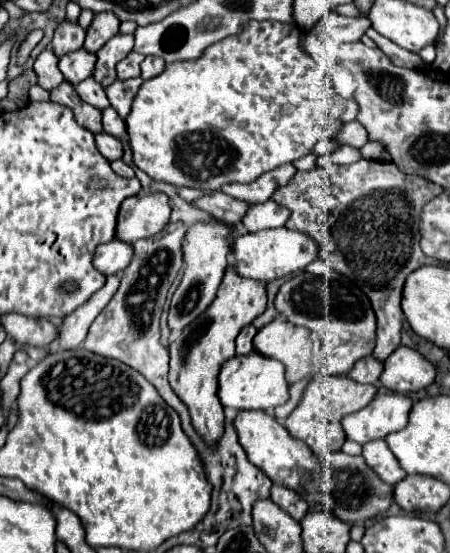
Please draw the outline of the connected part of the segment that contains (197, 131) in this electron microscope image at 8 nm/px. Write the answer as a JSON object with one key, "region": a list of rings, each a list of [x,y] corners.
{"region":[[[267,20],[265,24],[249,24],[249,32],[241,32],[241,36],[231,36],[229,40],[221,40],[221,44],[213,44],[213,48],[207,48],[207,50],[205,50],[205,56],[201,56],[201,60],[189,60],[189,62],[173,62],[173,64],[169,64],[165,72],[161,72],[159,76],[155,76],[155,78],[151,78],[151,80],[147,80],[147,82],[141,84],[141,88],[137,90],[137,96],[135,96],[133,104],[131,104],[131,112],[129,112],[129,116],[125,118],[125,126],[127,126],[127,134],[129,134],[129,146],[131,146],[131,152],[133,152],[133,164],[135,164],[139,170],[143,170],[147,176],[151,176],[153,180],[161,180],[161,182],[167,182],[167,184],[173,184],[173,186],[189,186],[189,188],[201,188],[201,190],[217,190],[217,188],[221,188],[221,184],[253,182],[253,180],[257,180],[263,172],[269,172],[269,170],[273,170],[273,168],[277,168],[277,166],[281,166],[281,164],[287,164],[287,162],[295,162],[297,158],[309,154],[309,152],[313,150],[313,146],[315,146],[321,138],[327,138],[331,132],[337,132],[337,130],[341,128],[341,114],[343,114],[343,108],[345,108],[345,100],[333,90],[333,86],[331,86],[329,80],[325,80],[323,76],[317,74],[315,66],[317,66],[317,64],[313,62],[313,58],[307,56],[307,54],[301,50],[301,46],[299,46],[299,30],[297,30],[297,26],[291,26],[291,24],[277,24],[277,22],[271,22],[271,20]]]}

